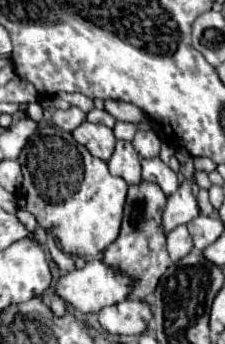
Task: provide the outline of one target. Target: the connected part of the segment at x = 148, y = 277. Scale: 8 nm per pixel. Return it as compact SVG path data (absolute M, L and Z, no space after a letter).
M150 181L130 185L126 207L124 207L122 231L118 239L112 245L108 245L104 251L106 265L120 269L122 273L130 275L136 281L130 299L146 299L148 295L152 295L158 285L158 279L164 275L164 271L170 265L170 257L166 251L166 237L160 227L164 205L166 205L166 195L162 193L162 189L158 189L158 185Z

